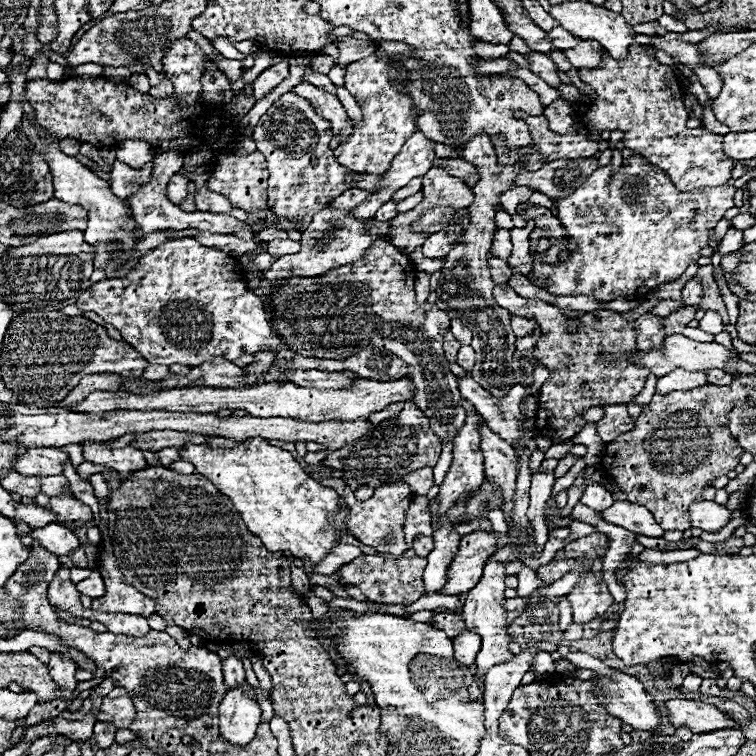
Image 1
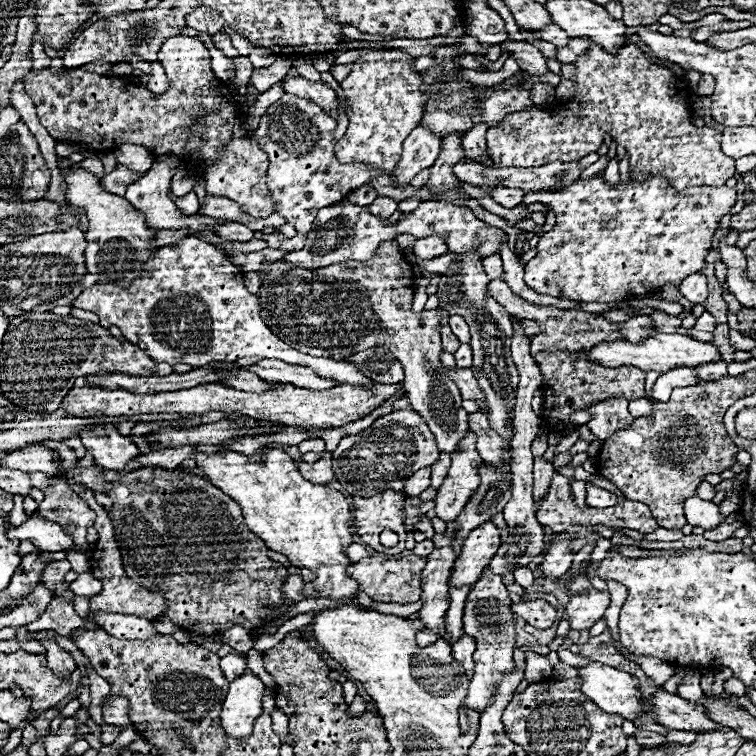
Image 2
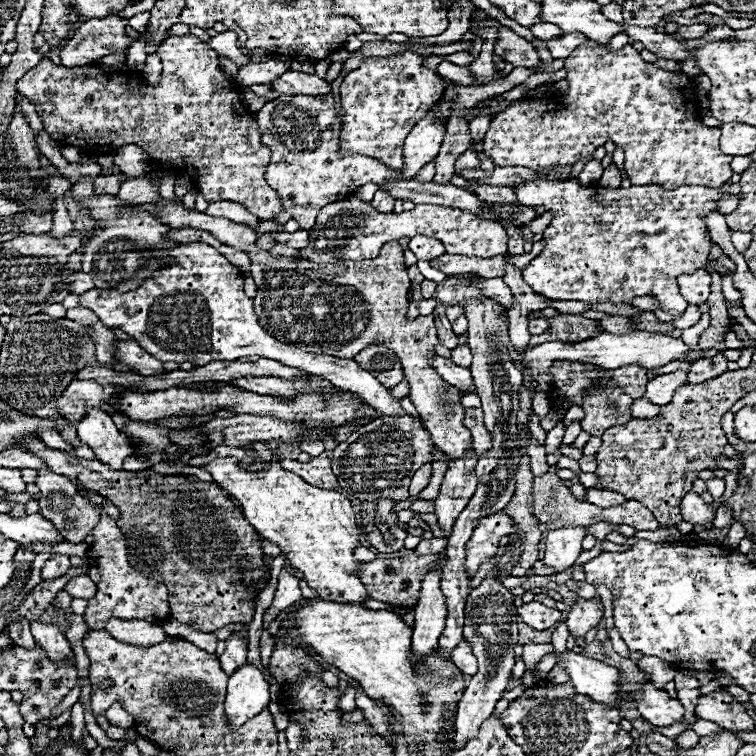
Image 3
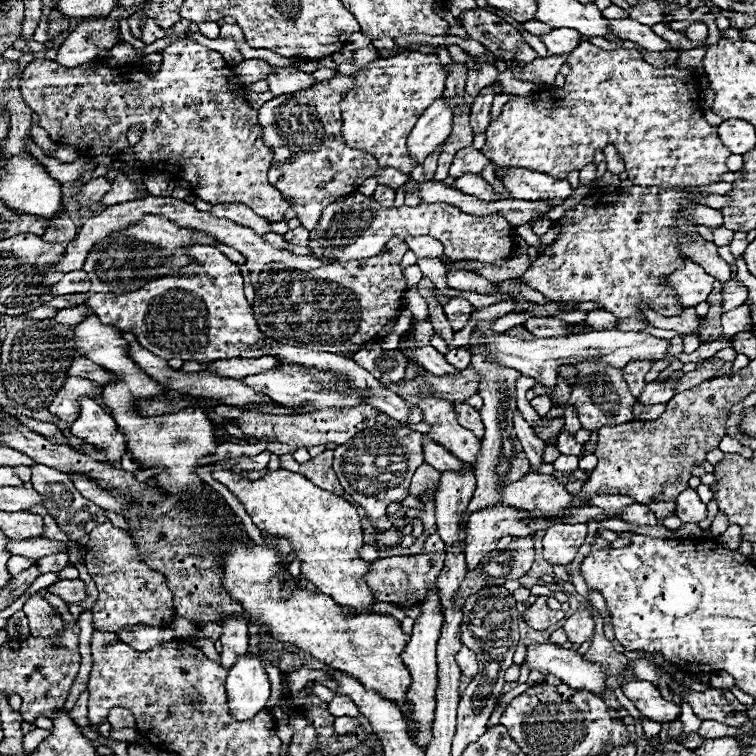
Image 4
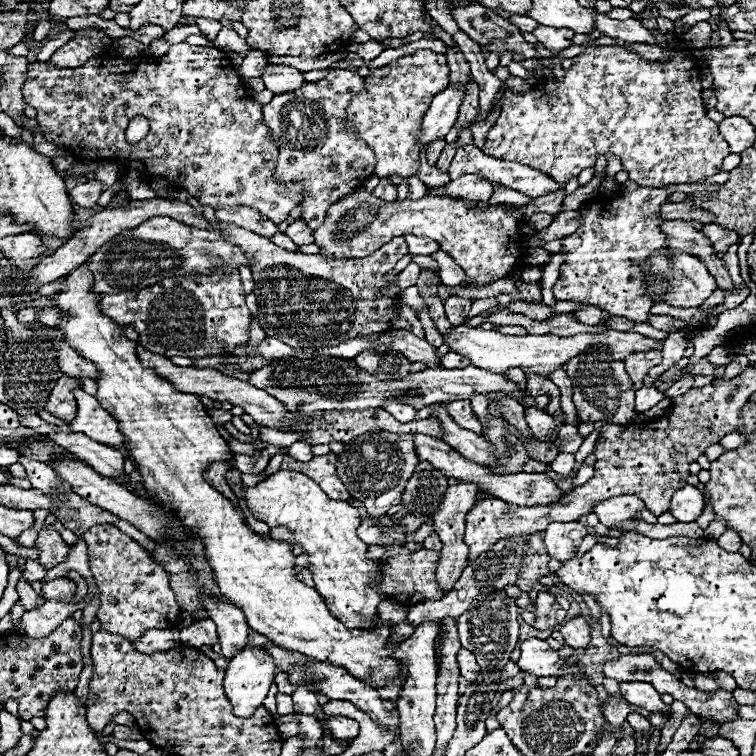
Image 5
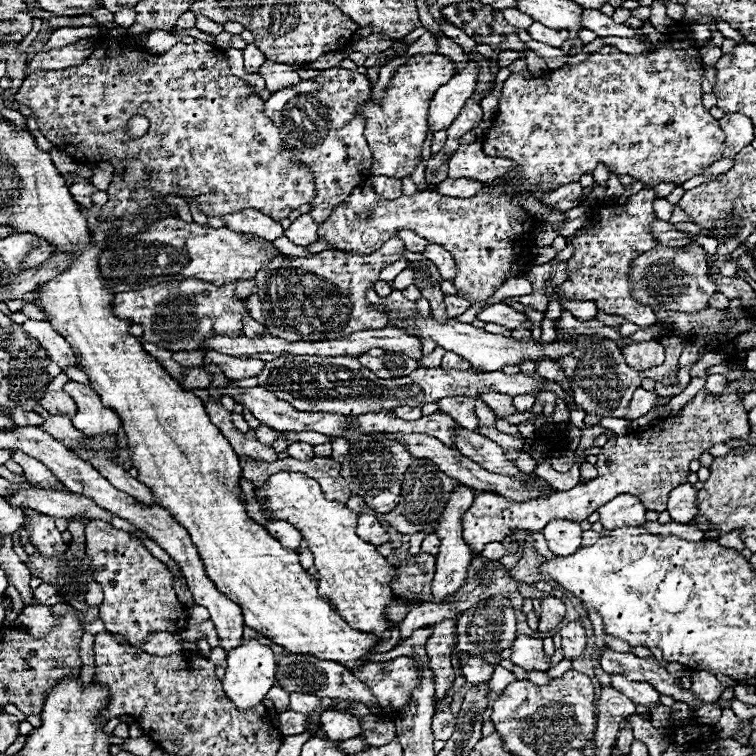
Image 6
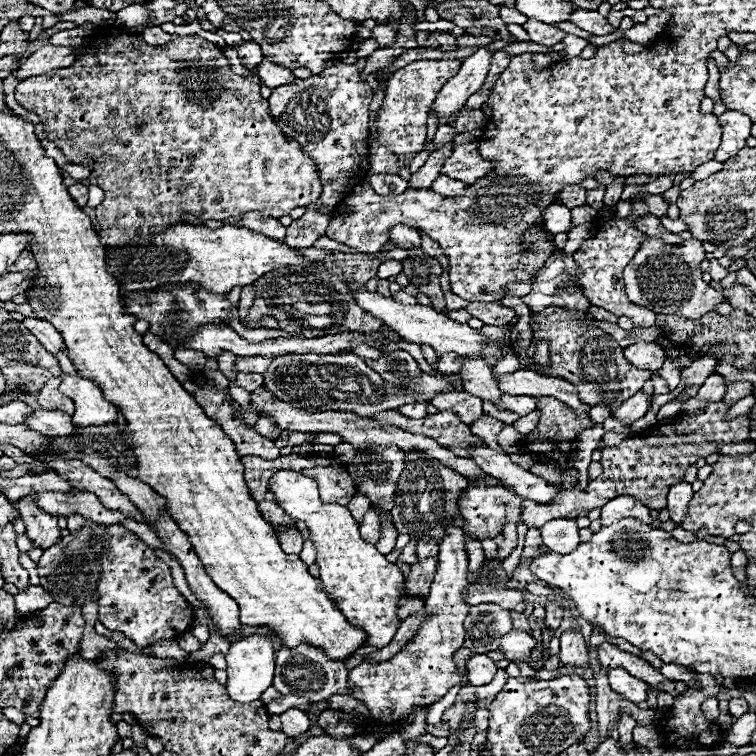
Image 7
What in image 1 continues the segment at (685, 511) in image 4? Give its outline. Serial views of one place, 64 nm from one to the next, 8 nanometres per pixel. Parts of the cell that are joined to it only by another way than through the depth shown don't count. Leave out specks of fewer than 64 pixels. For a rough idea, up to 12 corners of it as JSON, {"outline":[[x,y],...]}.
{"outline":[[712,500],[690,504],[692,528],[718,532],[732,512]]}

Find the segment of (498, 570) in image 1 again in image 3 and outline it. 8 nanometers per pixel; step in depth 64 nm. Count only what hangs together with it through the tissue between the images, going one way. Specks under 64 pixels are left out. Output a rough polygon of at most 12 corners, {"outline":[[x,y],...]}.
{"outline":[[500,582],[468,594],[478,672],[458,702],[454,748],[478,736],[514,666],[518,614]]}

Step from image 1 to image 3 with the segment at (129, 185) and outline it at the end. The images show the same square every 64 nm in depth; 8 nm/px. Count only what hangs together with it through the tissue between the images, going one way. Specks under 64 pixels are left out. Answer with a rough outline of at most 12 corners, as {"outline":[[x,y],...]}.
{"outline":[[96,176],[94,194],[116,194],[120,178]]}

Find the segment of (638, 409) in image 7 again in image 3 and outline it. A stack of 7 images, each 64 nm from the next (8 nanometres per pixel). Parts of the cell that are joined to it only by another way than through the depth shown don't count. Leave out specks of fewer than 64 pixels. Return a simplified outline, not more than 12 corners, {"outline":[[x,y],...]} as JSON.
{"outline":[[686,370],[656,376],[644,398],[664,406],[678,386],[686,384]]}

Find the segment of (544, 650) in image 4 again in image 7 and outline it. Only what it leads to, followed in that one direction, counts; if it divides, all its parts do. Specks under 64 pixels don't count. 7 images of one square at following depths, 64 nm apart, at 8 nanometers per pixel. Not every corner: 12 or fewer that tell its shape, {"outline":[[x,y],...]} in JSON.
{"outline":[[520,630],[500,638],[506,660],[528,662],[536,640]]}

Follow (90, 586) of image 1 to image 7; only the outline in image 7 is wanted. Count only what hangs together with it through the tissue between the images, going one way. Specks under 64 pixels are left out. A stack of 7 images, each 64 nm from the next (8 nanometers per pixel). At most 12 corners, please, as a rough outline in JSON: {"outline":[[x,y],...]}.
{"outline":[[28,586],[16,596],[20,614],[42,610],[52,596],[42,586]]}

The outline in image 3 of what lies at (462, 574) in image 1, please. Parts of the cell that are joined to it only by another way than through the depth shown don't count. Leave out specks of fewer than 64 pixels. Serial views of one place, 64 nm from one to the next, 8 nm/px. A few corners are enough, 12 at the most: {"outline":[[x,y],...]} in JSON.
{"outline":[[502,510],[478,518],[466,542],[466,574],[476,574],[498,540],[518,532]]}

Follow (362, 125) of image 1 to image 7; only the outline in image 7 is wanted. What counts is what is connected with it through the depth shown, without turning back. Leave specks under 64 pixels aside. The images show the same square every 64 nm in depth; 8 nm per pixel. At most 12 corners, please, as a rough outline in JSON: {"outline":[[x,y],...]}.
{"outline":[[460,60],[390,74],[369,174],[398,174],[426,142],[428,110]]}

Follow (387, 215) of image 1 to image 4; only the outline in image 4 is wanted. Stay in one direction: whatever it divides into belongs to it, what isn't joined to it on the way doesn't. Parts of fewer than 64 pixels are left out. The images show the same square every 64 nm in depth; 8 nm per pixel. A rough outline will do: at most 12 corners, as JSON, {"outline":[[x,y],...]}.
{"outline":[[378,186],[372,198],[382,206],[392,206],[394,190]]}

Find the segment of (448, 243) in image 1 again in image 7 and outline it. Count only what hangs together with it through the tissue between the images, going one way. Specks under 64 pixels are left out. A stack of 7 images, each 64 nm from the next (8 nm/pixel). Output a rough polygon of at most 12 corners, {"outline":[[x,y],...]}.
{"outline":[[404,224],[390,228],[398,248],[420,246],[420,234]]}

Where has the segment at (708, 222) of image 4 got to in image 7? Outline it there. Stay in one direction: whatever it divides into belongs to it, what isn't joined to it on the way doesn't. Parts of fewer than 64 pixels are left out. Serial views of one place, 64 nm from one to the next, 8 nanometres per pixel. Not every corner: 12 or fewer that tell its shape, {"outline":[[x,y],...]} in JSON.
{"outline":[[646,194],[644,204],[654,216],[666,216],[668,204],[658,194]]}

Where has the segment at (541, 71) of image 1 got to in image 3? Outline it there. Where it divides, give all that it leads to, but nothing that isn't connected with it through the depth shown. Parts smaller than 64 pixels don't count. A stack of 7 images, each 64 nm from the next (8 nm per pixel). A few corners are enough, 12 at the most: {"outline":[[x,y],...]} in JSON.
{"outline":[[508,26],[498,28],[494,54],[514,66],[540,64],[532,44]]}

